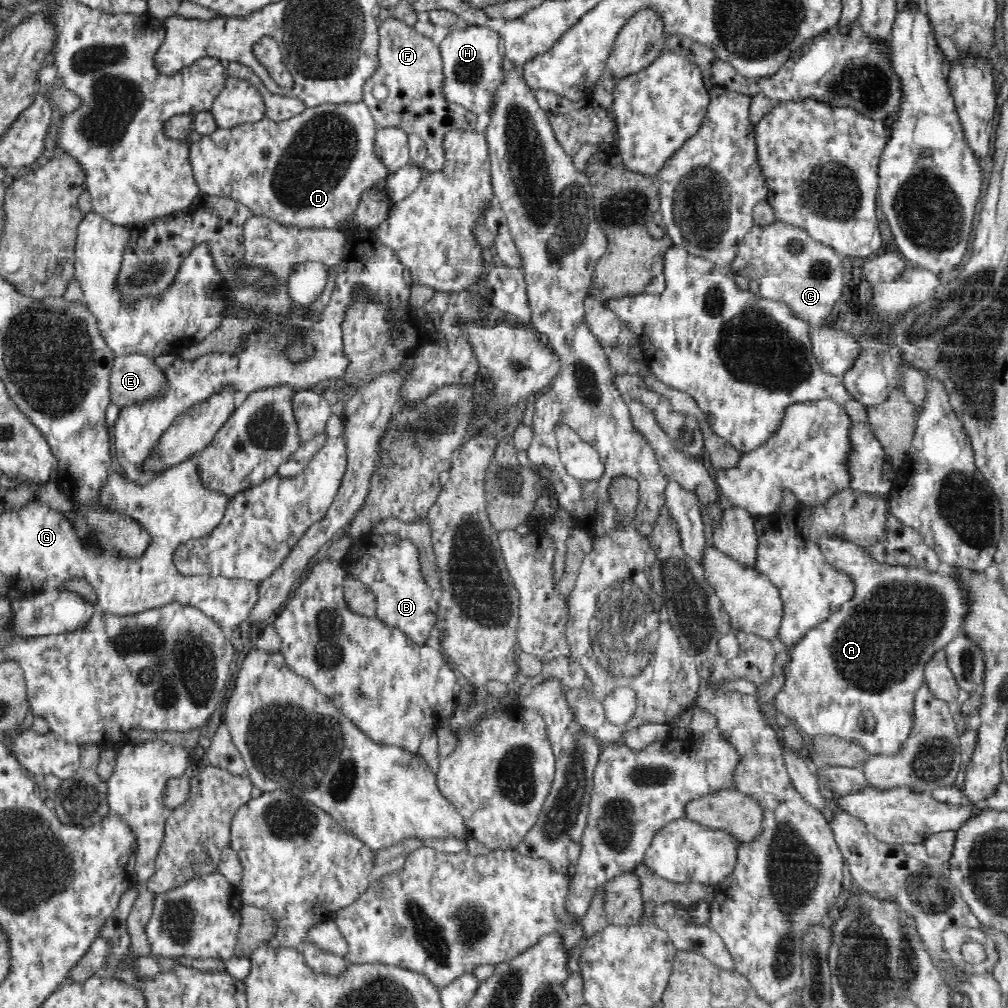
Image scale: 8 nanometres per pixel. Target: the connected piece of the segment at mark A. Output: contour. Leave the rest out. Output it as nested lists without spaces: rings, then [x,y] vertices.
[[[822,534],[818,537],[817,543],[822,556],[826,559],[829,566],[846,574],[854,581],[856,592],[854,592],[854,598],[850,602],[846,602],[845,605],[842,605],[840,609],[826,618],[824,622],[821,622],[820,625],[810,630],[808,634],[805,634],[805,637],[800,642],[796,642],[790,647],[790,651],[792,651],[792,664],[786,668],[786,678],[784,678],[786,684],[776,694],[774,706],[778,712],[795,720],[795,723],[809,735],[852,739],[862,745],[871,755],[884,754],[886,756],[896,756],[896,754],[902,752],[902,748],[904,748],[904,744],[914,728],[914,696],[916,696],[919,686],[924,682],[923,670],[926,663],[932,658],[934,652],[945,648],[956,635],[962,633],[961,622],[966,610],[965,598],[963,598],[965,594],[963,594],[963,590],[961,590],[957,580],[947,575],[945,568],[939,574],[930,574],[922,569],[907,570],[902,567],[878,564],[867,557],[863,547],[854,543],[854,541],[848,541],[844,536]]]

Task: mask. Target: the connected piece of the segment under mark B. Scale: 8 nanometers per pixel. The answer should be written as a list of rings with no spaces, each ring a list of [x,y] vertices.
[[[368,534],[356,540],[341,564],[346,574],[359,580],[372,591],[379,621],[401,630],[418,646],[432,643],[432,628],[437,623],[439,601],[434,598],[433,590],[424,581],[419,551],[410,540],[396,534]]]

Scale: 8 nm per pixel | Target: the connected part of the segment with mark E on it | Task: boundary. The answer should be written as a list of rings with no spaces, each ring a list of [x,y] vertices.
[[[131,355],[123,358],[115,358],[109,374],[109,391],[111,402],[120,408],[141,403],[145,398],[158,396],[166,388],[164,371],[155,363],[155,359]]]

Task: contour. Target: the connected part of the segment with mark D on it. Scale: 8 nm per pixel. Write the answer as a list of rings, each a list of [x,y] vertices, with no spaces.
[[[363,100],[327,102],[306,107],[288,120],[270,120],[265,116],[231,129],[217,128],[212,134],[188,144],[188,149],[201,194],[237,200],[256,211],[256,216],[270,217],[286,226],[334,229],[349,217],[363,190],[377,186],[389,175],[377,151],[377,129],[377,122]]]

